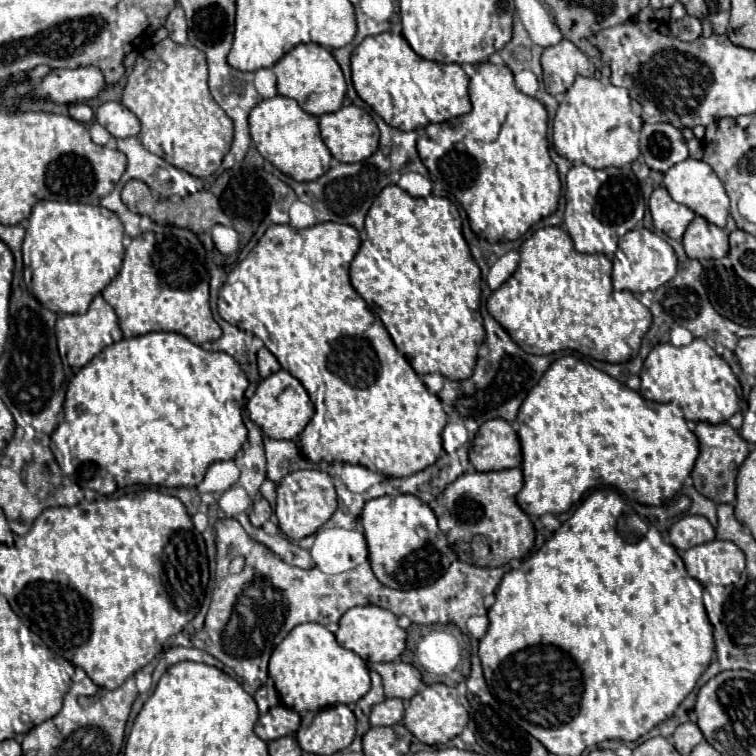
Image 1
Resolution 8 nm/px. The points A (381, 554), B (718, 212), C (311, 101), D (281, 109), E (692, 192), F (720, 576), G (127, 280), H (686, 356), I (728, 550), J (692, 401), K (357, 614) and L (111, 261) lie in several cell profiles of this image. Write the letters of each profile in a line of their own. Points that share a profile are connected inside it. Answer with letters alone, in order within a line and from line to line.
A
B E
C
D
F I
G
H J
K
L

